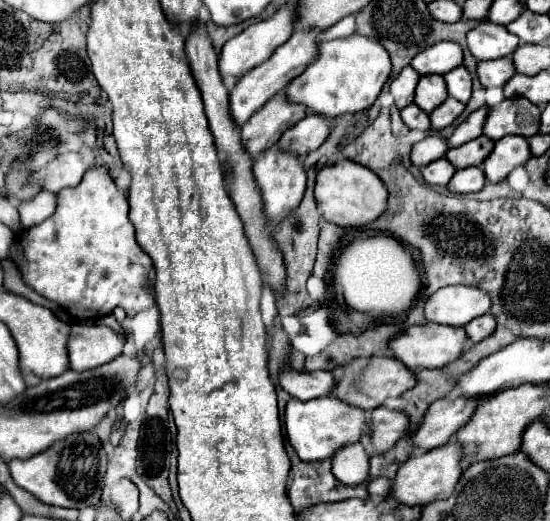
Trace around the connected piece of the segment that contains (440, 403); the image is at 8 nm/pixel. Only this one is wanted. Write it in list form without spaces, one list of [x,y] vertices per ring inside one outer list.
[[[457,396],[451,402],[449,398],[441,398],[435,404],[431,404],[419,428],[411,434],[413,448],[419,452],[427,452],[447,444],[453,438],[453,434],[461,428],[461,424],[469,420],[469,414],[473,414],[475,406],[477,398],[465,396]]]

